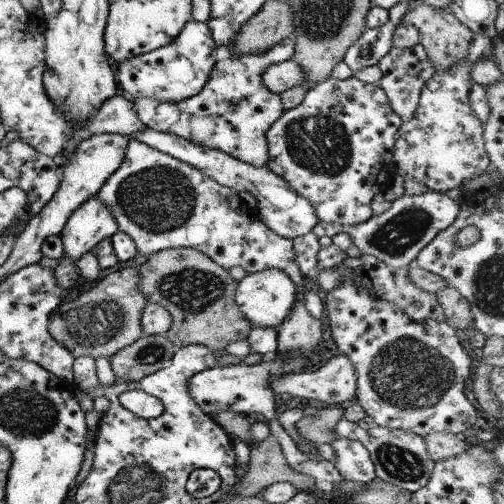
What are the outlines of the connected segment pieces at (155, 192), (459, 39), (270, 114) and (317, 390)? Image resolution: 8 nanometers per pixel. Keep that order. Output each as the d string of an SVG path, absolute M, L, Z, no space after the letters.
M129 140L124 162L109 176L97 197L108 205L119 231L131 236L137 252L142 256L150 258L166 249L191 247L226 270L237 266L242 267L248 274L268 269L280 270L294 282L294 286L304 286L305 277L296 263L292 239L280 237L269 230L260 220L256 208L248 206L236 190L220 186L216 180L212 180L198 168L159 152L144 142Z
M423 3L421 6L416 6L414 10L408 11L403 22L418 28L421 44L424 46L428 58L437 68L450 68L452 64L456 64L468 56L468 46L474 36L472 30L459 22L458 18L448 9L432 8L432 6Z
M288 37L266 54L232 56L214 64L208 83L193 98L178 102L178 122L168 126L158 116L160 100L156 98L132 99L136 116L144 126L159 132L176 134L185 140L234 156L240 162L254 167L268 164L266 132L285 112L279 94L264 88L262 74L270 64L288 61L295 52L294 37Z
M339 354L329 360L318 370L308 370L308 372L286 372L282 376L276 376L270 380L270 388L274 396L278 394L290 394L290 396L308 399L312 404L324 402L328 407L335 407L344 402L350 402L357 396L356 370L348 356Z

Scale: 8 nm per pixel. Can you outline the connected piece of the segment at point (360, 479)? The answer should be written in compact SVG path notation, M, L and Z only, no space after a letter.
M338 437L330 443L334 450L334 468L346 482L369 484L377 479L370 452L358 440Z

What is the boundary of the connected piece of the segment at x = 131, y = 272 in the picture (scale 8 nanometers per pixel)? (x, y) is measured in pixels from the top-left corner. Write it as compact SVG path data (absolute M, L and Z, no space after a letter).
M128 266L104 276L87 292L62 300L49 318L48 330L52 338L65 346L74 358L110 359L116 352L143 336L140 318L148 301L140 292L138 282L138 270L134 266Z

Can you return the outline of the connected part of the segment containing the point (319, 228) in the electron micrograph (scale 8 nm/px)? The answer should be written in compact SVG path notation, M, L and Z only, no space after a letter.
M429 191L425 194L403 194L399 198L392 197L392 206L380 216L372 216L363 224L352 227L339 226L338 224L318 222L314 226L313 234L318 239L326 234L347 233L354 242L354 246L360 251L360 255L374 256L391 268L406 268L418 257L418 254L440 232L454 223L460 213L460 203L451 200L444 193Z

